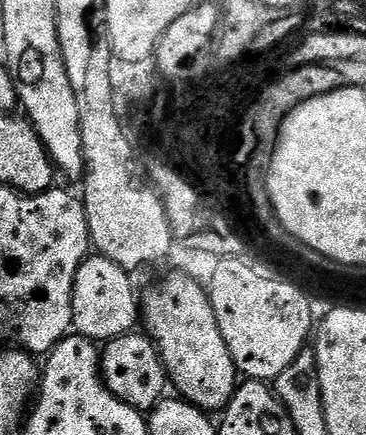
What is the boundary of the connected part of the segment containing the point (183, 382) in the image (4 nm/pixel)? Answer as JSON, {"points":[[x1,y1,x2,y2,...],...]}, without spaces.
{"points":[[172,274,162,279,145,298,143,295,142,322,148,325,146,333,160,351,160,359,164,362,164,370,174,390,176,386,175,393,185,402,205,412,223,411,232,399,232,393,236,391,238,371,230,356,230,348,226,348,226,340,222,340,222,332,218,328,207,289,201,283,199,286,188,274]]}

